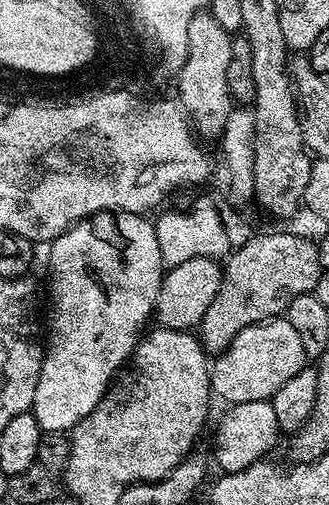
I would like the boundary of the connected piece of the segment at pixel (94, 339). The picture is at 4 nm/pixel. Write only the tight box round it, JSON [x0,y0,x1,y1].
[33,212,164,433]

